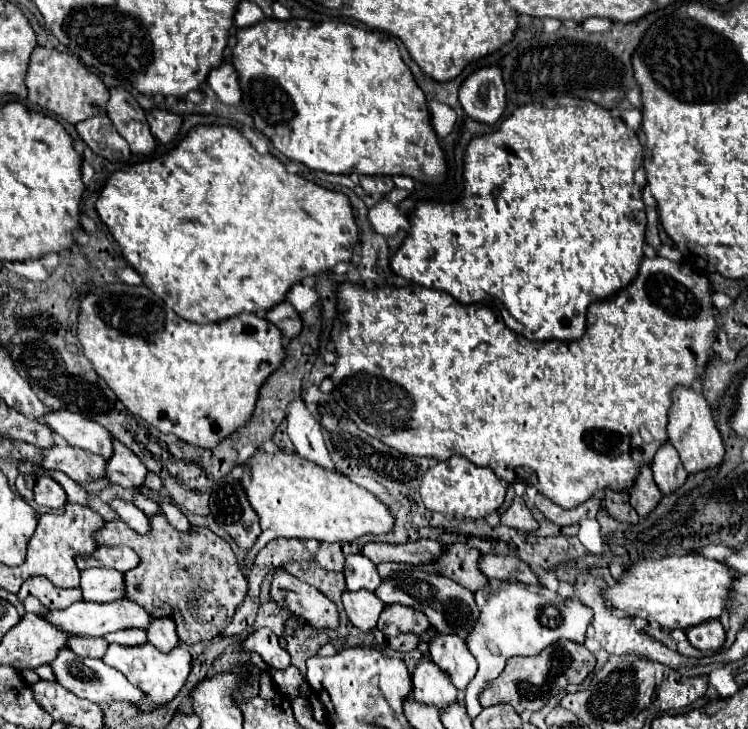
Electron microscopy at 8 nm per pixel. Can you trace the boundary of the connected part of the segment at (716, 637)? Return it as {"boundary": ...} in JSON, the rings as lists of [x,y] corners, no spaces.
{"boundary":[[[713,620],[709,624],[701,624],[701,628],[689,628],[687,638],[693,648],[697,650],[711,650],[717,652],[723,648],[725,642],[725,628],[719,620]]]}

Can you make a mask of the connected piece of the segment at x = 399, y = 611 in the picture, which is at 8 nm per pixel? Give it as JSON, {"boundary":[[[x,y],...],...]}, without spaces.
{"boundary":[[[391,604],[385,606],[385,610],[379,616],[377,628],[385,636],[397,636],[403,632],[413,632],[413,634],[423,634],[429,628],[429,620],[423,612],[417,612],[413,608],[401,606],[401,604]]]}

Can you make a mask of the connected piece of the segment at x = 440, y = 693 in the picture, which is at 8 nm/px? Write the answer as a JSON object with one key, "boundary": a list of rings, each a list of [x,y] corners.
{"boundary":[[[429,660],[417,664],[413,672],[413,700],[417,704],[435,706],[441,712],[457,702],[457,688],[445,680],[445,674]]]}

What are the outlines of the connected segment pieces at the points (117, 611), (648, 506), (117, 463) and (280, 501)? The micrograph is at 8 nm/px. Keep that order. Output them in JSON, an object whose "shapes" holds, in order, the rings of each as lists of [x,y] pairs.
{"shapes":[[[[121,598],[109,604],[97,604],[97,602],[75,602],[65,610],[51,610],[45,620],[57,624],[59,628],[65,628],[67,632],[73,632],[75,636],[105,636],[113,630],[127,630],[127,628],[143,628],[147,630],[151,624],[151,616],[141,608],[137,602],[129,598]]],[[[649,466],[641,468],[641,474],[631,490],[631,506],[633,510],[639,514],[639,518],[647,518],[657,504],[661,502],[661,492],[657,490],[655,482],[653,482],[653,472]]],[[[115,440],[115,452],[107,462],[107,480],[123,488],[139,488],[143,486],[145,476],[147,468],[143,462],[131,452],[131,448]]],[[[257,452],[245,462],[241,484],[253,510],[261,520],[261,536],[255,546],[261,550],[277,538],[319,540],[319,542],[353,542],[367,534],[387,534],[395,526],[389,508],[369,490],[357,486],[339,472],[329,472],[317,464],[301,460],[295,452]]]]}

